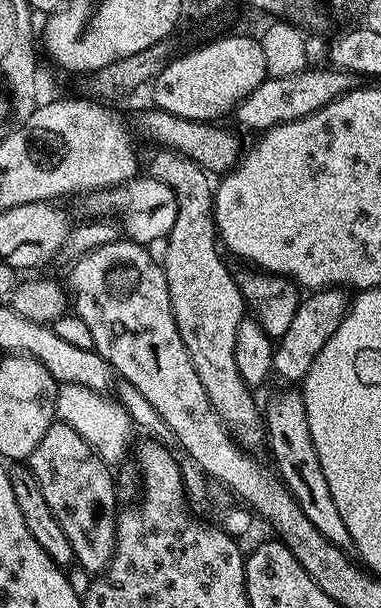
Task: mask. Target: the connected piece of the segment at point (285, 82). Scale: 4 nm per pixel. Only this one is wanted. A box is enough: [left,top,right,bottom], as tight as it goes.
[233,66,357,134]

